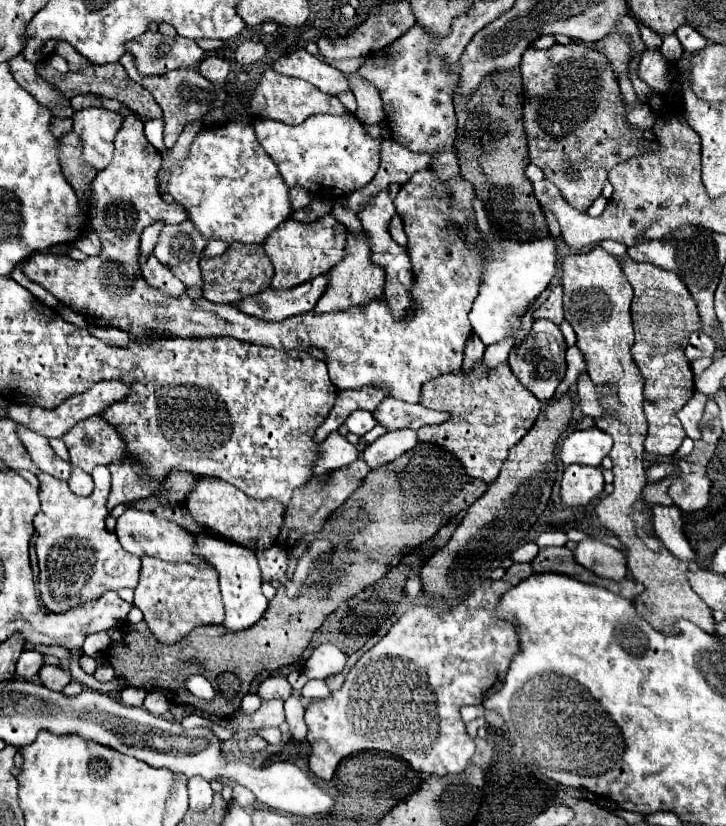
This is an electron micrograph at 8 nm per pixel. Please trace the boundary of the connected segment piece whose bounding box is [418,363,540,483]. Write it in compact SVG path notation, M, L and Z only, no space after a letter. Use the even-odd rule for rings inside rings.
M506 363L498 365L498 369L488 373L484 379L480 377L480 369L474 371L470 379L462 375L440 375L424 385L420 405L446 411L450 419L442 425L420 429L418 439L438 443L456 453L466 473L486 483L498 477L500 467L508 457L508 449L530 431L540 413L540 401L532 397L532 393L528 393L520 381L516 381ZM496 451L502 451L502 457L494 457Z

